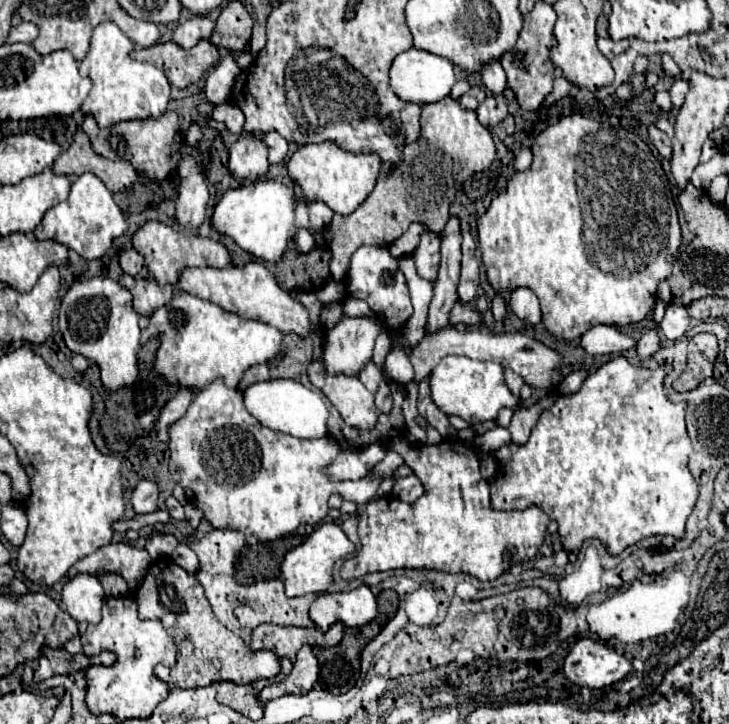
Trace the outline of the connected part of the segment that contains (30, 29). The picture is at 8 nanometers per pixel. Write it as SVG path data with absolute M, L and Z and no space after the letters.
M21 22L19 26L13 26L9 32L7 42L25 42L25 44L33 44L33 40L37 38L39 30L35 24L31 22Z

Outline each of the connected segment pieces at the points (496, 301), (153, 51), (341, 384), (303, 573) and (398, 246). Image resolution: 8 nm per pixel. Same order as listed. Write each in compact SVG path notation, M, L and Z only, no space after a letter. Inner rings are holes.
M499 294L492 299L490 309L495 320L504 321L508 316L507 303Z
M201 40L191 50L185 50L175 42L159 42L149 48L135 48L131 58L155 64L167 74L173 86L187 88L219 62L219 50L209 40Z
M313 360L309 364L309 380L339 410L345 424L361 430L371 430L377 424L373 394L359 382L359 378L345 374L331 376L321 360Z
M323 522L303 544L299 544L297 548L289 550L285 554L285 560L281 564L281 574L283 574L283 582L285 582L285 594L289 598L295 596L305 596L305 594L319 594L319 592L327 592L327 588L331 586L331 574L333 574L333 564L341 558L347 556L355 550L353 542L345 536L345 532L335 524L335 522Z
M411 224L409 230L397 238L397 242L393 242L393 246L389 246L389 252L393 254L393 258L401 258L405 254L411 254L415 248L417 248L417 242L419 242L419 236L427 232L427 228L423 224Z

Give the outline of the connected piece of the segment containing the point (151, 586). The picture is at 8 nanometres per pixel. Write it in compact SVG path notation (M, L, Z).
M157 560L151 564L143 584L135 592L135 600L139 604L139 616L145 620L159 620L165 630L171 634L177 646L177 662L173 668L155 668L155 676L177 688L195 688L207 686L223 680L231 680L237 684L251 684L261 678L275 678L281 672L281 664L277 654L269 650L253 652L235 636L229 628L225 628L213 614L203 586L197 578L173 560Z

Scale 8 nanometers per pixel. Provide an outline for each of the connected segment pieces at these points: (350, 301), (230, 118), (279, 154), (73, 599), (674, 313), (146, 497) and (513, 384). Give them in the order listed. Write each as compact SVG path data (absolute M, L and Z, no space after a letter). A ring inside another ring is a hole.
M345 298L343 300L343 314L347 314L347 316L365 316L365 314L371 314L371 308L359 298Z
M223 102L219 104L215 110L213 110L213 118L217 122L223 122L229 132L237 134L237 132L243 132L243 122L245 122L245 116L243 112L233 104L233 102Z
M267 132L263 142L269 148L269 162L271 164L279 164L287 156L287 140L283 136L279 136L277 132Z
M77 574L69 578L69 582L63 586L61 600L67 614L77 622L97 624L101 620L105 592L95 574Z
M669 304L665 310L665 318L661 322L661 332L669 340L679 340L689 328L689 314L685 306Z
M141 480L137 484L137 488L133 490L131 504L133 504L137 514L145 514L145 512L157 510L157 500L159 500L159 486L157 486L157 482Z
M505 368L505 382L507 382L507 386L509 386L509 390L511 390L513 394L519 394L519 388L523 386L523 378L519 378L513 370Z

